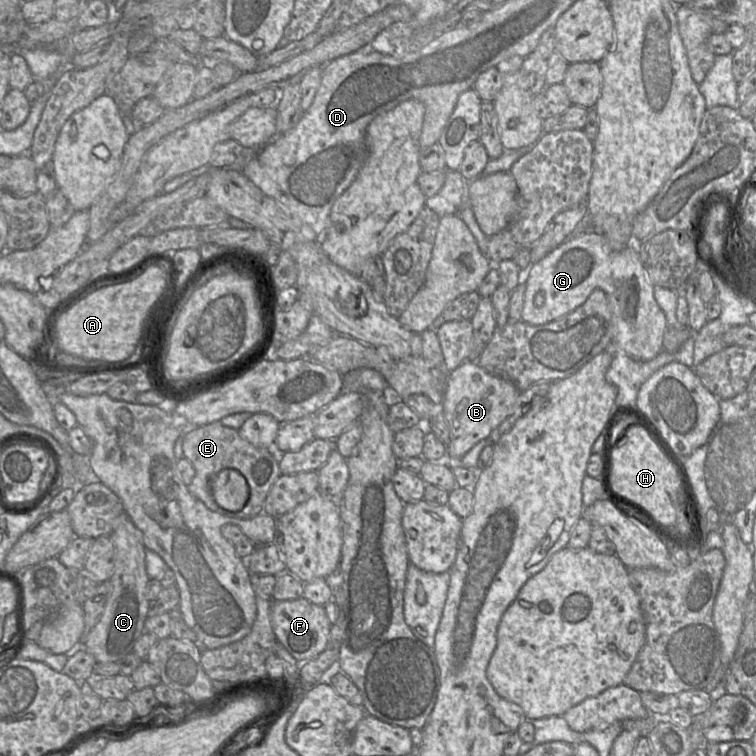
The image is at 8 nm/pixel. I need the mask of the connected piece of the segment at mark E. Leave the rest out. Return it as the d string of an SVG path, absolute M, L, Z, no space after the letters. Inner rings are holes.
M220 421L196 427L185 433L182 449L184 457L192 463L195 469L195 476L188 485L188 489L209 510L238 519L250 519L263 513L268 492L282 474L279 462L277 462L278 456L281 456L285 452L282 452L278 448L255 447L243 439L239 435L238 430L224 426ZM227 468L240 472L245 477L249 487L249 499L245 506L237 512L230 512L218 506L212 495L211 482L213 478L221 470Z

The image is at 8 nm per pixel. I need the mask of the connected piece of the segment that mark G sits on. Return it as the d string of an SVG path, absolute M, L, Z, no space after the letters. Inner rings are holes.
M592 230L575 233L524 272L527 272L527 282L521 315L523 322L539 326L557 320L584 304L595 289L601 289L607 296L612 314L613 342L610 350L622 350L637 361L652 360L663 350L668 324L635 246L616 252L601 234ZM538 292L545 295L542 306L535 304Z

